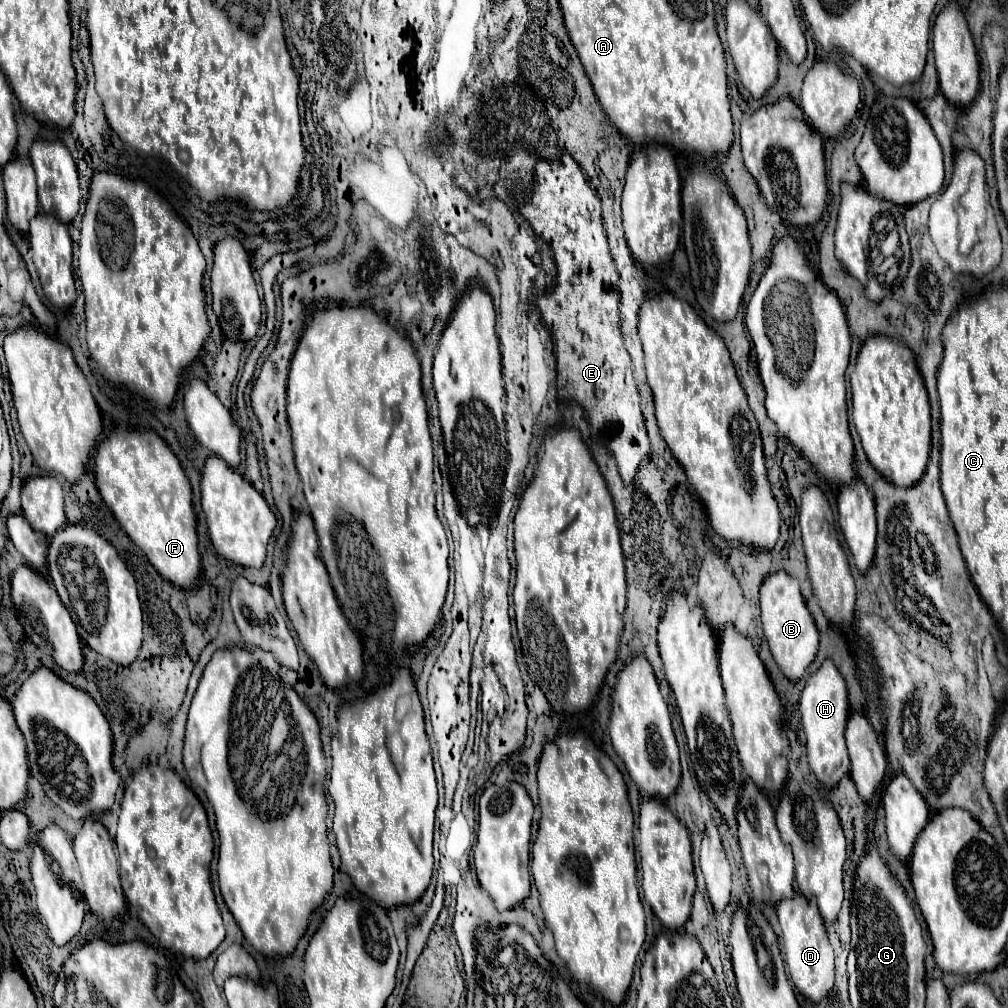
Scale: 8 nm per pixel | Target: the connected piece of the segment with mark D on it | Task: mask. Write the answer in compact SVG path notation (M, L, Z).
M796 893L792 899L780 901L776 905L776 913L782 927L786 965L790 977L800 995L804 995L814 1003L820 1003L834 985L834 953L824 929L824 921L818 913L818 907L810 905L800 893Z

